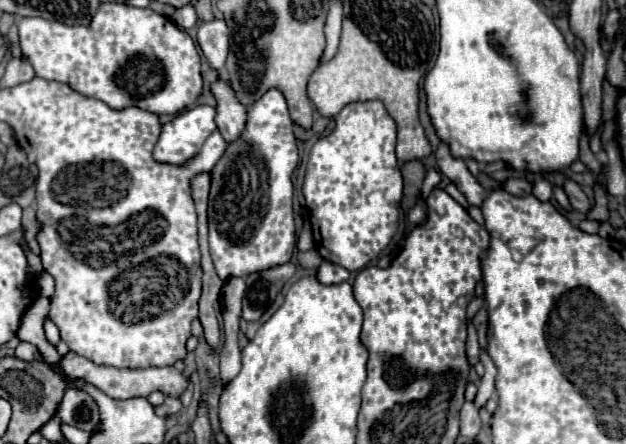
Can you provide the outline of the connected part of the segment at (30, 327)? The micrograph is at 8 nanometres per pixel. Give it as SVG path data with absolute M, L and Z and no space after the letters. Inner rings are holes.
M38 297L32 303L32 307L24 313L20 329L18 329L18 337L20 337L20 341L36 345L38 351L46 357L46 361L56 363L58 353L44 337L44 321L48 317L48 309L50 309L50 299L48 297Z

